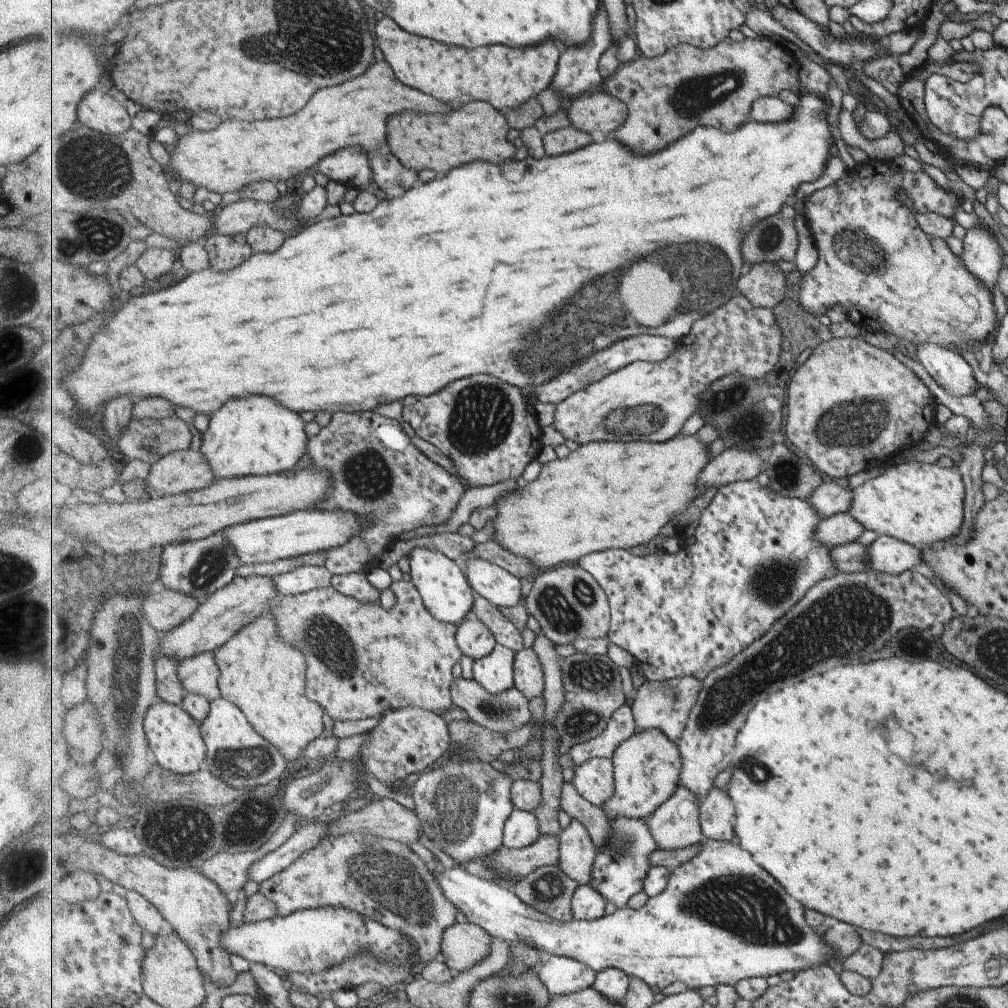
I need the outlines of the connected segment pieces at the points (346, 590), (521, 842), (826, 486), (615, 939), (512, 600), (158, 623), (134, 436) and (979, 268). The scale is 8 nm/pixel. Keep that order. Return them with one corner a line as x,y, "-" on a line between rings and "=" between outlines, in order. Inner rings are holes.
351,572
345,575
333,575
332,587
349,598
357,598
365,604
379,604
381,590
377,590
369,580
367,572
=
515,809
504,828
504,846
510,849
523,849
539,840
541,826
537,814
=
826,480
809,494
808,501
819,516
830,517
849,508
851,492
853,490
849,486
842,488
834,482
=
705,838
703,844
701,844
701,852
699,852
693,860
684,862
680,867
675,869
675,872
673,872
671,878
669,878
667,888
665,888
659,896
650,897
640,909
625,907
595,920
573,919
567,922
555,920
555,918
543,914
539,908
533,908
533,906
529,906
529,904
523,902
514,890
502,884
495,884
495,882
489,882
489,880
483,880
483,878
479,878
479,876
467,872
465,868
454,866
453,868
449,868
449,870
444,869
443,872
435,872
434,874
437,876
439,884
441,884
443,892
445,892
445,896
466,916
469,922
477,923
479,926
482,926
485,930
488,930
489,934
493,937
506,940
509,944
519,942
519,940
529,940
529,942
535,944
535,948
537,948
539,952
543,951
547,954
569,957
581,961
597,972
609,968
621,968
621,970
625,970
631,978
633,976
643,978
643,980
647,981
647,984
653,986
653,988
667,988
667,986
671,986
673,982
684,982
688,989
699,989
705,986
735,986
738,982
753,977
767,978
785,971
796,973
801,972
801,970
807,970
807,968
815,968
815,966
829,966
829,964
827,964
827,958
831,958
831,954
833,954
833,950
821,940
821,936
817,935
813,928
809,928
809,922
806,920
803,904
797,902
795,898
791,898
791,896
787,894
787,890
753,858
753,854
751,854
749,850
745,850
737,841
718,841
=
471,558
463,565
475,593
495,606
517,606
526,603
521,580
497,563
=
171,589
149,593
144,600
145,618
157,630
159,636
165,636
173,628
185,624
187,618
193,618
199,606
203,606
203,601
=
176,416
133,419
123,428
117,444
130,459
138,458
151,465
166,454
189,449
193,432
187,424
=
969,228
962,238
963,252
959,255
963,266
981,280
989,292
997,280
1001,268
1003,250
988,228

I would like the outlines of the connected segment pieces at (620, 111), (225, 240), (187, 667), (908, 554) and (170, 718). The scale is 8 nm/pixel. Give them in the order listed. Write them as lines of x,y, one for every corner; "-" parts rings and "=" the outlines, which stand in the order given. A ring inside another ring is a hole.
604,89
580,95
568,103
571,125
591,134
602,132
609,136
629,118
627,104
=
211,234
204,242
207,249
211,268
229,270
253,256
253,248
246,234
221,235
=
217,649
197,654
197,656
182,661
179,666
179,678
181,678
187,694
203,694
211,701
222,696
219,688
221,670
217,664
215,652
=
878,536
867,546
865,571
896,575
904,570
918,569
922,564
921,551
920,547
891,536
=
159,700
149,710
149,714
146,714
145,732
155,762
175,774
196,773
208,756
208,746
201,734
199,723
182,705

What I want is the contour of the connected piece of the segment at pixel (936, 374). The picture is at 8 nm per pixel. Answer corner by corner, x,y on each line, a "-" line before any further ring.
914,344
915,358
931,378
953,396
973,396
979,383
971,366
958,353
937,344

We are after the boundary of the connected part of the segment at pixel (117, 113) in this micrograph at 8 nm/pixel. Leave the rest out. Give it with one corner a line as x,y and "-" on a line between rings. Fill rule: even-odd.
104,88
89,92
79,105
79,123
103,134
121,135
131,129
131,114

